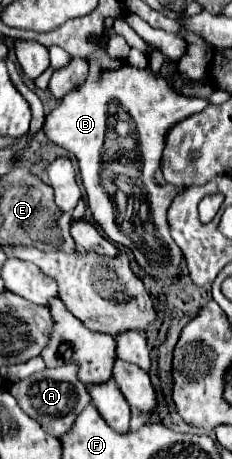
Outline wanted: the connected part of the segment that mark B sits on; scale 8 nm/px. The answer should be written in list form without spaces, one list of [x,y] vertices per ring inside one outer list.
[[[104,31],[102,37],[90,35],[88,39],[98,43],[98,49],[88,55],[88,77],[80,87],[62,97],[60,105],[46,117],[44,131],[50,141],[78,157],[82,183],[88,193],[88,207],[106,237],[116,245],[126,245],[132,251],[138,267],[142,267],[152,279],[172,285],[180,277],[180,263],[184,255],[170,235],[166,213],[178,195],[178,189],[164,181],[160,171],[160,157],[166,141],[166,131],[178,123],[178,119],[186,119],[192,113],[202,111],[208,101],[200,97],[182,97],[174,93],[174,89],[150,69],[136,69],[122,59],[110,57],[106,53],[106,45],[102,45],[102,41],[110,39],[108,31]]]

